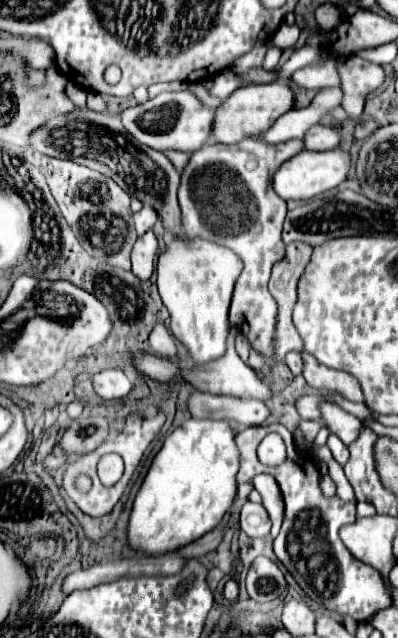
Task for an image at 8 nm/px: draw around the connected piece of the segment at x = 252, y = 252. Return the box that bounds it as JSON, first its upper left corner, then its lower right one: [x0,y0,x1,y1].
[179,137,303,357]

